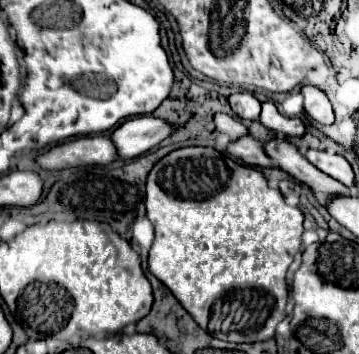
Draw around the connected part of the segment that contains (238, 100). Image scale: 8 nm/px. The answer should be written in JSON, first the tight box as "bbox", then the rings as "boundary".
{"bbox":[229,92,261,120],"boundary":[[[237,92],[229,96],[231,110],[243,120],[257,120],[261,114],[261,102],[251,92]]]}

